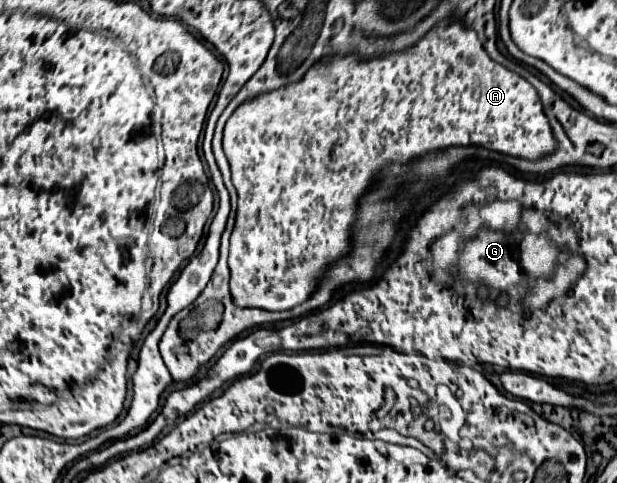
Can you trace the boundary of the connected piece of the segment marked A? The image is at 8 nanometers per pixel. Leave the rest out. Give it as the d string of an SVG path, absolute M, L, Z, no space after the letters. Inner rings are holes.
M459 20L435 26L403 54L369 62L359 62L353 56L325 60L311 68L299 84L289 84L241 104L223 132L223 150L239 194L229 252L235 304L289 310L307 300L329 264L349 252L349 230L357 200L379 170L389 160L405 164L413 156L453 144L477 144L529 160L555 150L555 138L535 88L519 74L493 62L477 34L463 28ZM339 130L347 132L347 140L335 152Z

